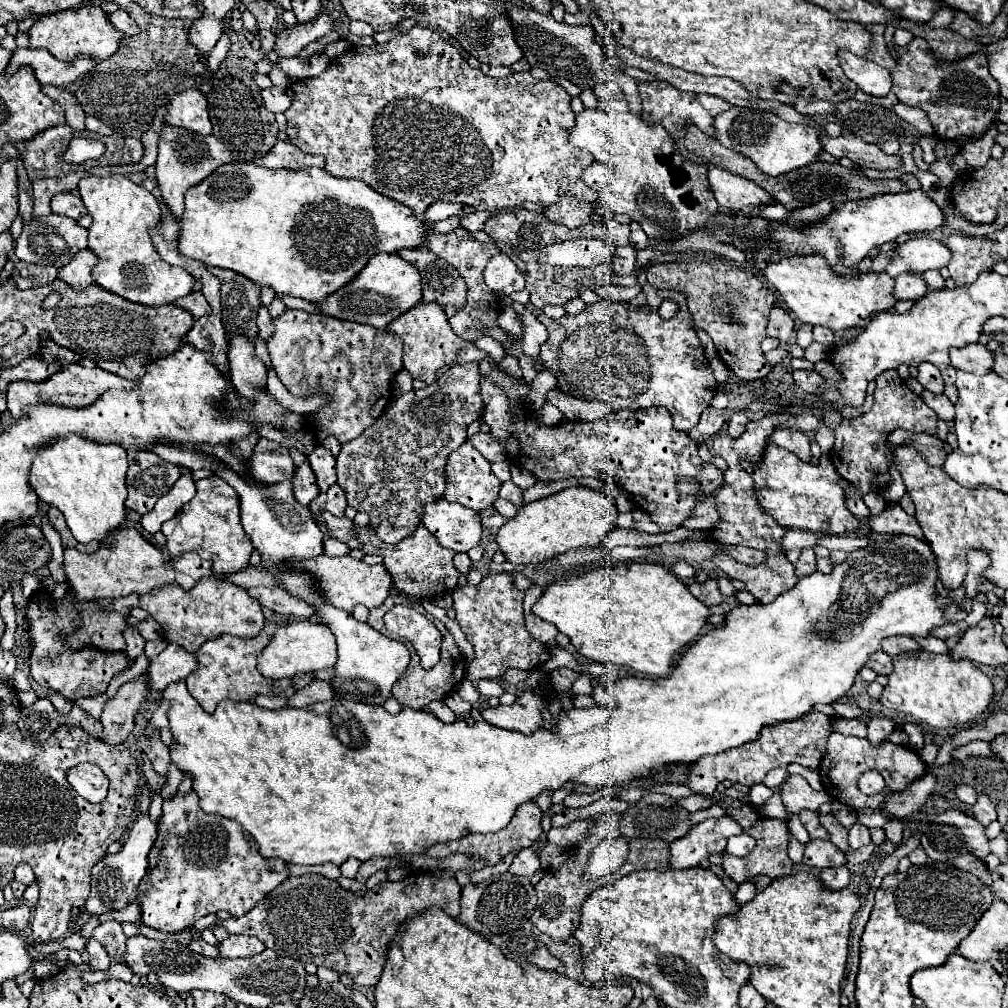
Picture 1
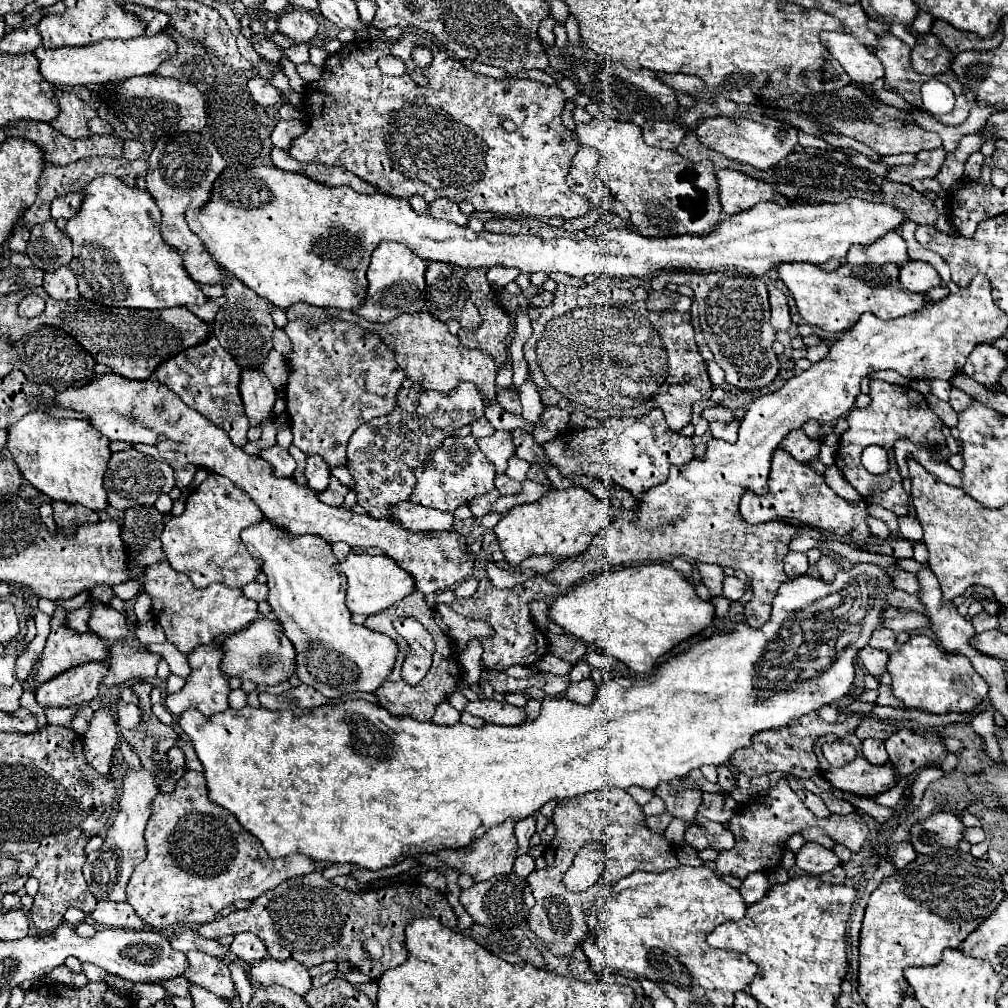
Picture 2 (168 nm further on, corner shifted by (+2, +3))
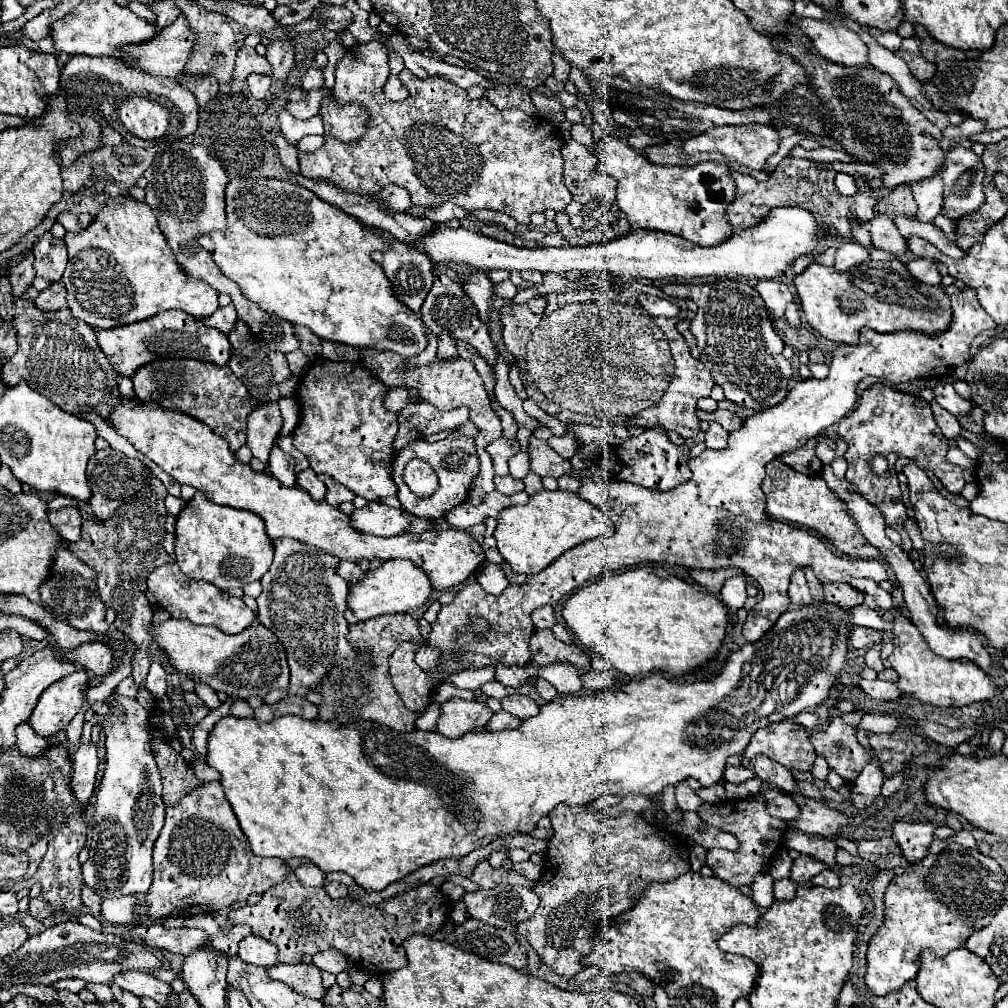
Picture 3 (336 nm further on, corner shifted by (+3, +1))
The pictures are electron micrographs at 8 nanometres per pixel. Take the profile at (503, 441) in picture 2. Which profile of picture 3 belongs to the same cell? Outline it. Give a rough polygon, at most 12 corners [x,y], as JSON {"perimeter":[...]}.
{"perimeter":[[499,437],[487,445],[497,475],[509,475],[507,461],[517,439]]}

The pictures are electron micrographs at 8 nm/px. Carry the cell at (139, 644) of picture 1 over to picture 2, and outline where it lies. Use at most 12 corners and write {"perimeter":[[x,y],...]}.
{"perimeter":[[88,599],[90,631],[106,641],[124,639],[126,617],[96,599]]}

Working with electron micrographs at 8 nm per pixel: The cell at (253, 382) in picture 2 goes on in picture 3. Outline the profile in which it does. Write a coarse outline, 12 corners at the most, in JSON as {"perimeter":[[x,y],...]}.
{"perimeter":[[273,401],[247,417],[247,445],[263,463],[275,445],[281,413]]}

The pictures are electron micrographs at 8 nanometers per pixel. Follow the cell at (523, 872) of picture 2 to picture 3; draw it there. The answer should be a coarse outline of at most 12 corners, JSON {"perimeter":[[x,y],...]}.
{"perimeter":[[531,861],[513,863],[513,871],[529,881],[541,877],[541,865]]}

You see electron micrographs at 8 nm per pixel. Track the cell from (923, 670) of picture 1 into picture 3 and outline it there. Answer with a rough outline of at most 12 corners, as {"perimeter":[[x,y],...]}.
{"perimeter":[[894,610],[897,687],[925,705],[963,707],[995,695],[967,659],[935,655]]}

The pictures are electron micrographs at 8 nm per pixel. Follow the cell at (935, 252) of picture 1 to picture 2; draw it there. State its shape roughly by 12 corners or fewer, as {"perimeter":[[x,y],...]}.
{"perimeter":[[890,231],[848,249],[852,265],[906,265],[906,243]]}

